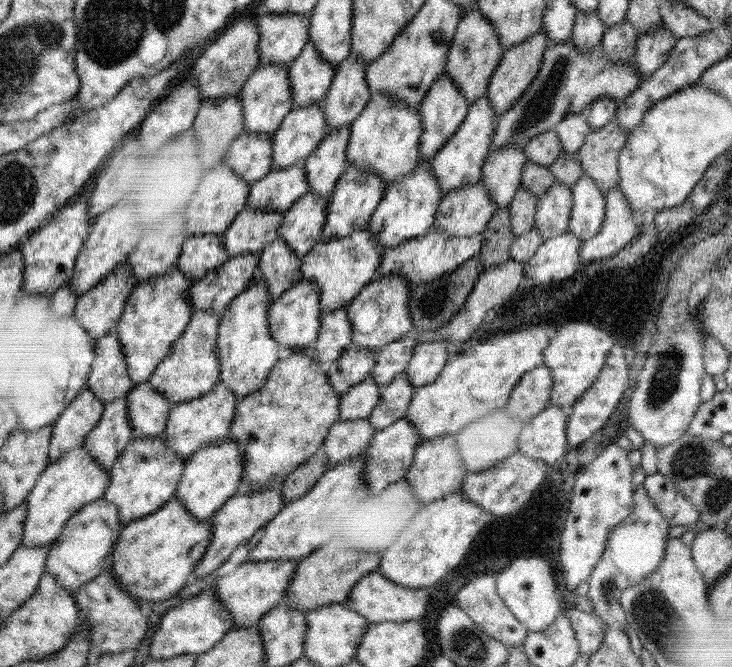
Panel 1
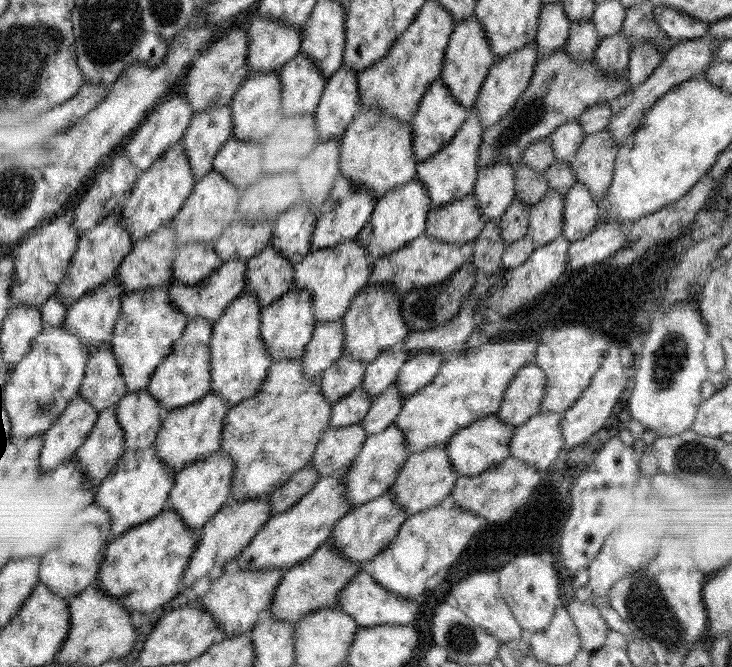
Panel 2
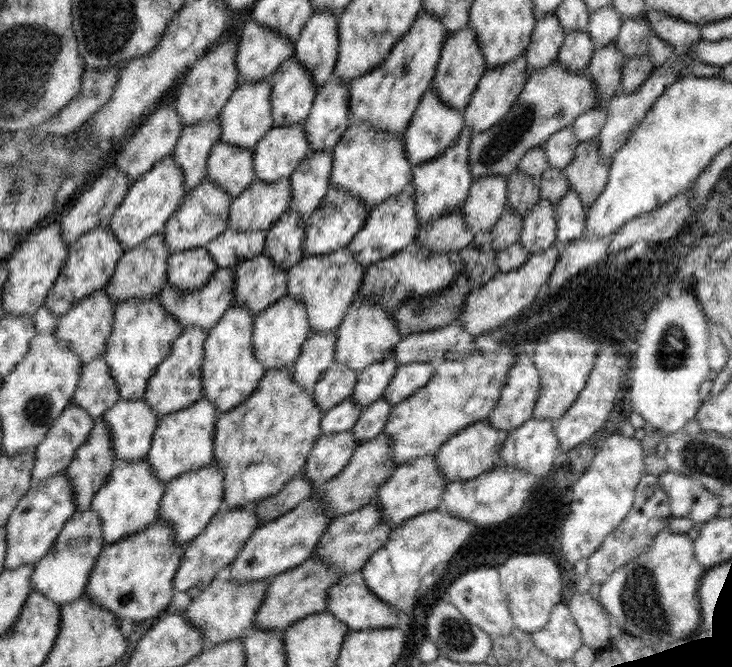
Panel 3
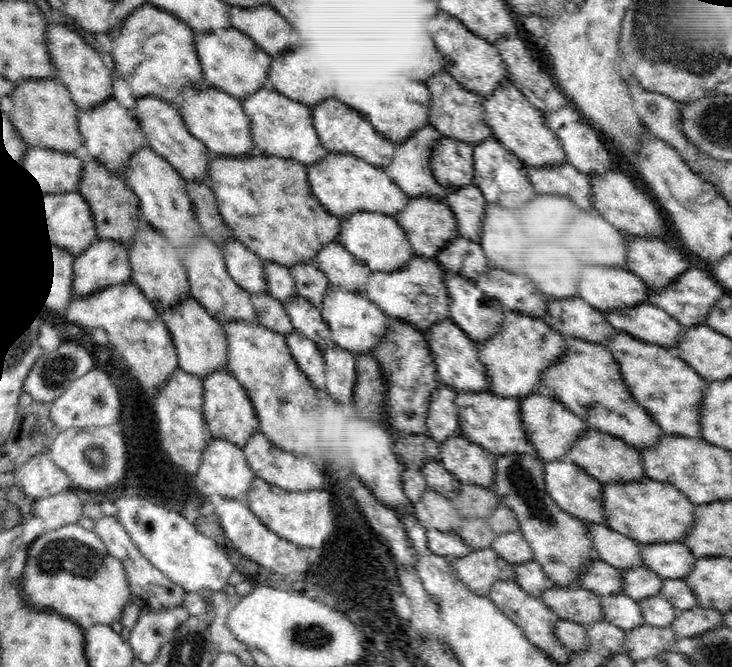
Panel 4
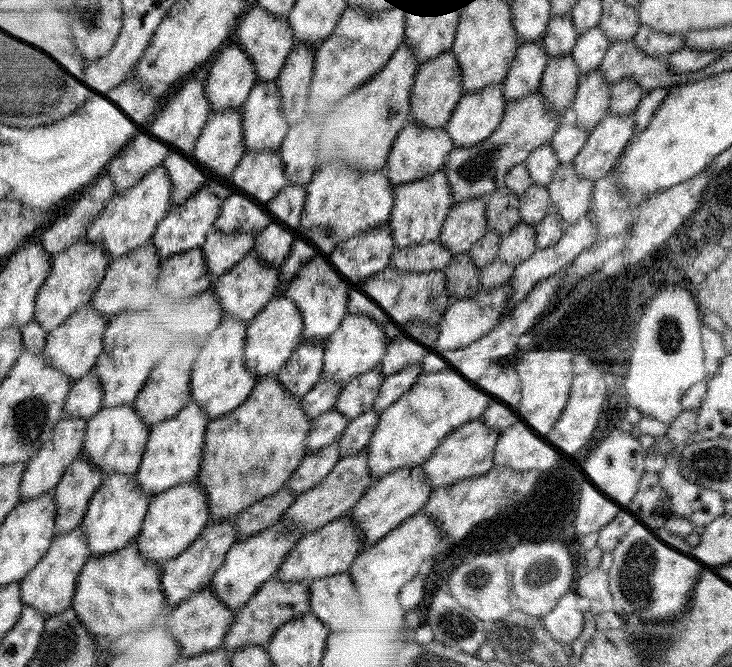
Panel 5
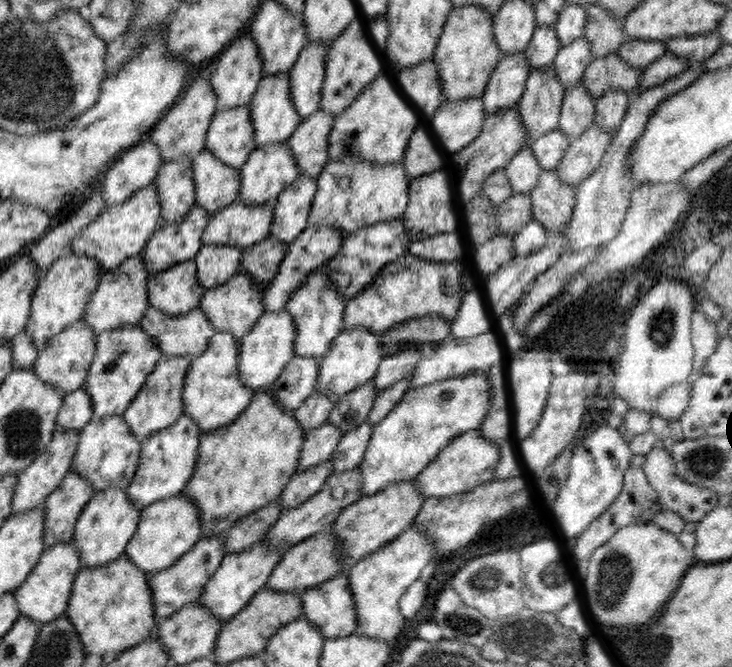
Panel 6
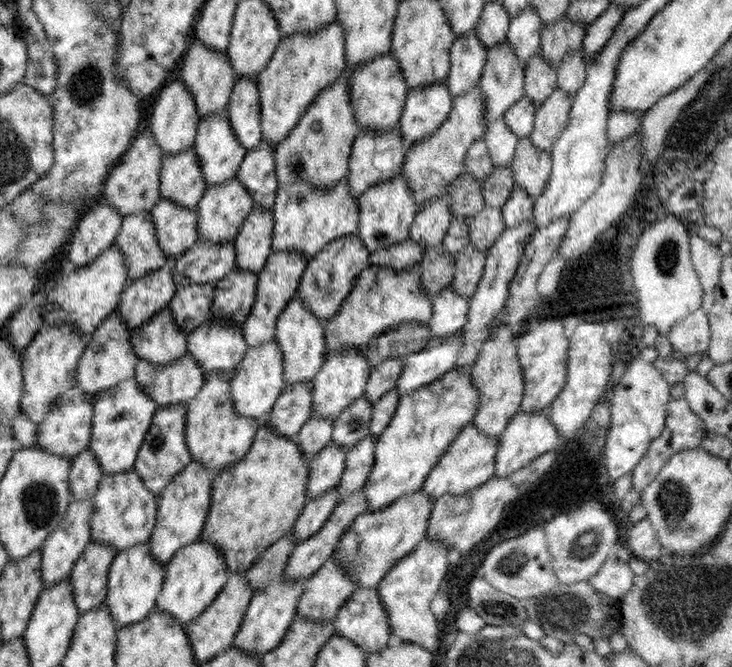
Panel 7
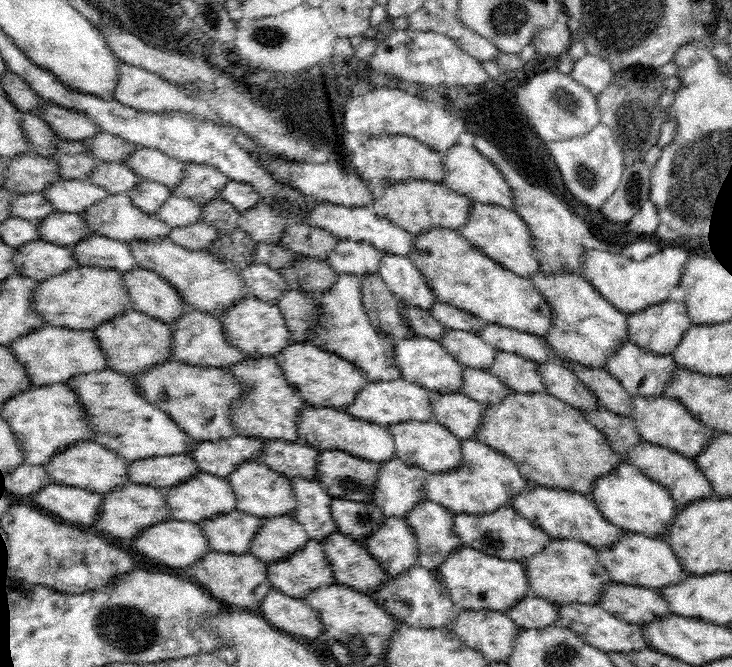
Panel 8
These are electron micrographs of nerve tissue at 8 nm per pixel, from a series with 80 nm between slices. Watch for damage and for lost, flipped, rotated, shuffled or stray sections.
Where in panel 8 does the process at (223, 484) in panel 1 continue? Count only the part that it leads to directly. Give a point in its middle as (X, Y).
(631, 501)

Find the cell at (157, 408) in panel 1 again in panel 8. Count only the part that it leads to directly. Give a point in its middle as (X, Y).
(567, 571)

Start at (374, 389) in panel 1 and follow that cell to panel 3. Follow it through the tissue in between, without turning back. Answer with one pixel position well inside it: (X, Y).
(341, 418)

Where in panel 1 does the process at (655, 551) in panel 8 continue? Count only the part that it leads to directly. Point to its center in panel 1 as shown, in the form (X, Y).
(146, 476)

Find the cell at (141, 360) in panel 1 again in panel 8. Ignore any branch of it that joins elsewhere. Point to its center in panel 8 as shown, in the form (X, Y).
(473, 580)

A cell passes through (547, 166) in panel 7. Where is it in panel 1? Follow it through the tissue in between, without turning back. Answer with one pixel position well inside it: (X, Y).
(599, 158)

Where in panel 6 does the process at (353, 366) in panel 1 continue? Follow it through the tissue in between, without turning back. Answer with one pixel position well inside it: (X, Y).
(315, 411)

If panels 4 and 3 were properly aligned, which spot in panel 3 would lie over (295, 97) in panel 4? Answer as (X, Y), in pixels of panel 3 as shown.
(144, 442)

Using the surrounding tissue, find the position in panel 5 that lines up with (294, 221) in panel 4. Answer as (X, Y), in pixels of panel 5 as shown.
(273, 415)

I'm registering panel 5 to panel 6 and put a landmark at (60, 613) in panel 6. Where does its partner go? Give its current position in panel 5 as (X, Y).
(59, 611)

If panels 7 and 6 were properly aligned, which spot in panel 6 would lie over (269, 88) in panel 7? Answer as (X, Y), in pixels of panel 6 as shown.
(329, 68)

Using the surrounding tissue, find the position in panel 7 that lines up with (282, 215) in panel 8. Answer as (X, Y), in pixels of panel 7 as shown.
(489, 256)

